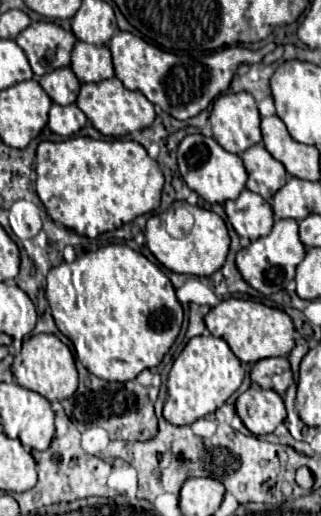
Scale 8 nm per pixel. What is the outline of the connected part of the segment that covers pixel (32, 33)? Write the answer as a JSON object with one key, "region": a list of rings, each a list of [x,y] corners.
{"region":[[[32,22],[16,36],[16,44],[26,52],[36,78],[68,66],[74,42],[76,36],[54,22]]]}

